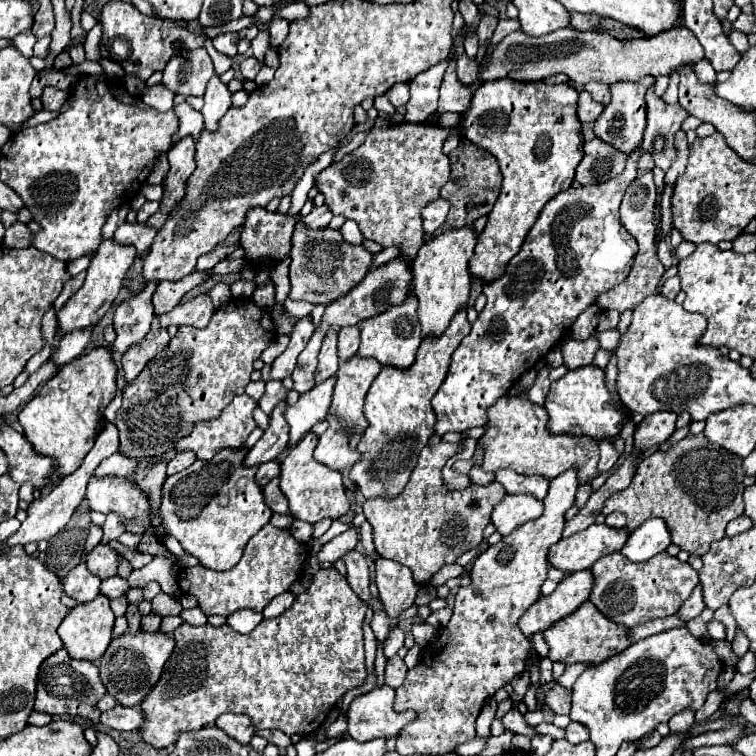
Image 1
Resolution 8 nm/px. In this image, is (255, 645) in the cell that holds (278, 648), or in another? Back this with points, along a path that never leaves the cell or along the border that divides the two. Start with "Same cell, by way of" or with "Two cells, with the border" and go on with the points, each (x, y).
Same cell, by way of (267, 642)

